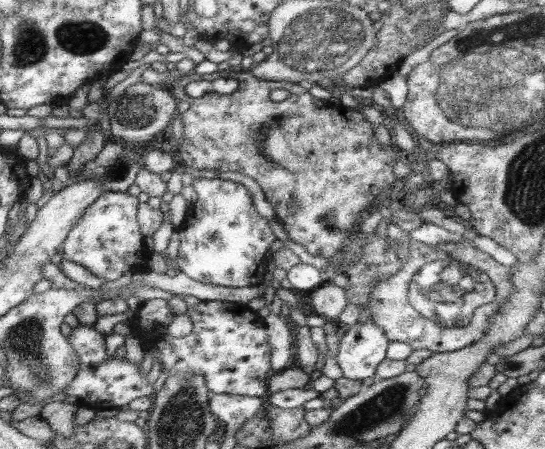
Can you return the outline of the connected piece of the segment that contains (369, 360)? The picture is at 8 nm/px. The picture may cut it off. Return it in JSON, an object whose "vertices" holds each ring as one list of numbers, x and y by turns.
{"vertices":[[369,320,363,324,353,324,350,327,342,329,339,351,337,351,336,362,340,365,343,377,339,377,334,382,341,400,347,400,349,397,360,392,363,386,363,379,374,377,378,371,378,366,386,359,387,347,389,347,389,338,385,335,385,331,375,324,373,320]]}

